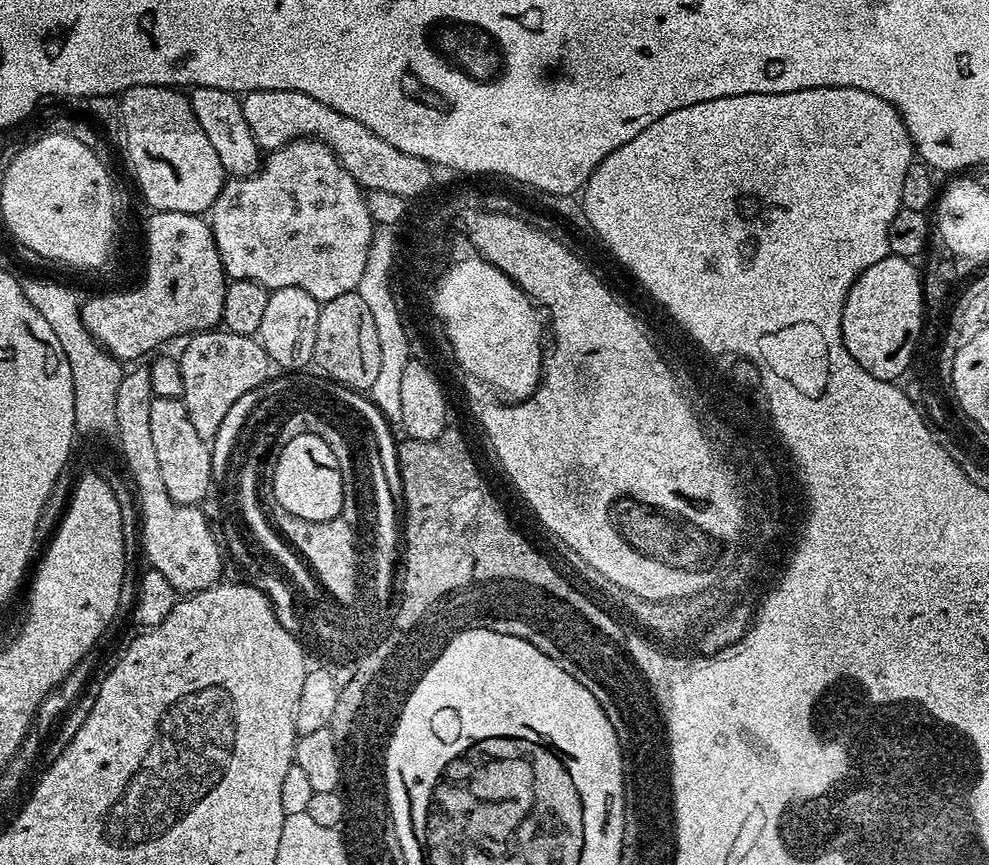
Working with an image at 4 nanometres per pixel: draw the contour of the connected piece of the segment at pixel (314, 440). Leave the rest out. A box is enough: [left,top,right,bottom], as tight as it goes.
[270,432,344,522]

